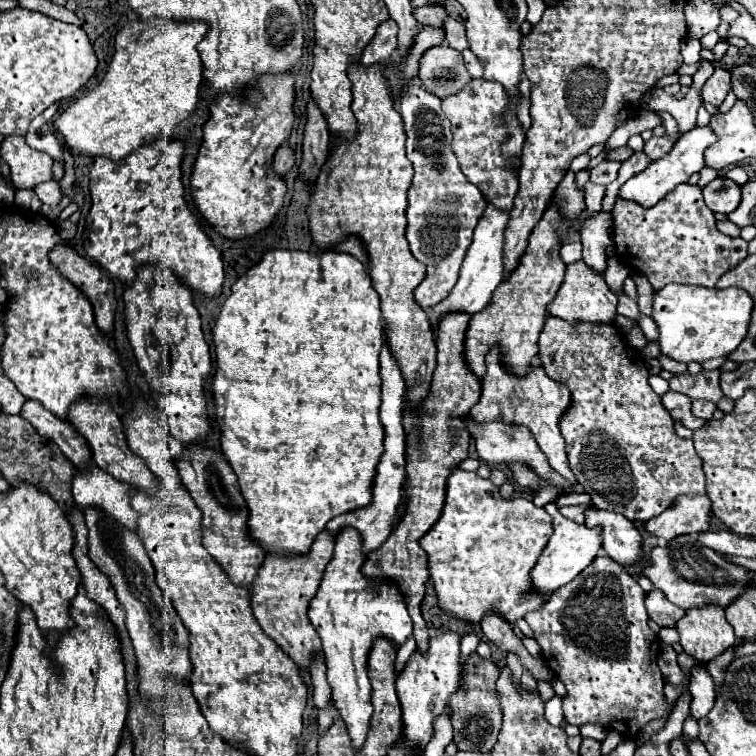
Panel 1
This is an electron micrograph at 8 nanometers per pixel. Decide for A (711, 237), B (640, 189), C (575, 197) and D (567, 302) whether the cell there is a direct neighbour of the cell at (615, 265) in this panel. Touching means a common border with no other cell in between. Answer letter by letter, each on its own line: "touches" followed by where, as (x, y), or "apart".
A: touches (623, 263)
B: apart
C: apart
D: touches (607, 286)

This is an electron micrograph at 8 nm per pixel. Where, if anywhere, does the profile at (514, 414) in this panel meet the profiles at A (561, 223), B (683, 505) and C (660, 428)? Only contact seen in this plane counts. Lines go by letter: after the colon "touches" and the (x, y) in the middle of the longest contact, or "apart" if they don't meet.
A: touches (503, 360)
B: apart
C: touches (560, 417)

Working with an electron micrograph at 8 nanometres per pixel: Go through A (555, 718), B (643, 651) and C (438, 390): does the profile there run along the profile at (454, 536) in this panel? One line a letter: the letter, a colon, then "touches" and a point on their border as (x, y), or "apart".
A: apart
B: touches (535, 610)
C: touches (435, 522)

